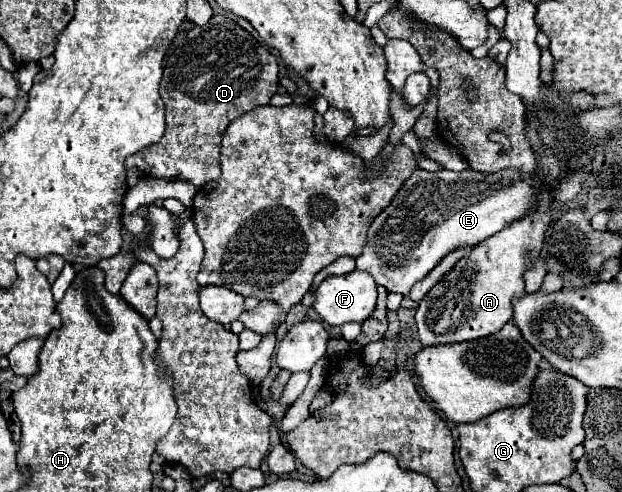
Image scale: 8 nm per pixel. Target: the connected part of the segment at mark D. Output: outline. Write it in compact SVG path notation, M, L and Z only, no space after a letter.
M213 16L205 26L195 26L195 28L191 28L191 30L187 32L187 36L185 36L185 42L183 42L179 48L175 48L175 50L167 56L167 60L165 60L165 70L163 70L163 80L161 80L161 98L163 98L163 102L165 102L167 130L165 130L161 142L157 142L157 144L153 144L153 146L147 146L143 152L137 152L137 154L129 156L129 158L125 160L125 168L127 168L127 170L129 170L129 168L139 168L145 176L151 176L151 178L185 180L185 182L191 182L195 188L201 188L201 186L217 180L217 178L221 176L221 168L219 168L219 148L221 148L221 136L223 136L225 128L227 128L235 118L239 118L239 114L245 114L245 112L253 110L253 108L257 108L257 106L261 106L261 104L267 104L267 102L271 100L271 96L277 92L277 72L279 72L279 68L277 68L277 58L275 58L269 50L265 50L265 46L259 44L259 42L257 42L247 30L243 30L235 20L231 20L231 18L227 18L227 16Z

